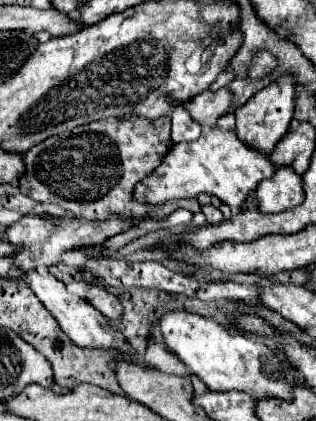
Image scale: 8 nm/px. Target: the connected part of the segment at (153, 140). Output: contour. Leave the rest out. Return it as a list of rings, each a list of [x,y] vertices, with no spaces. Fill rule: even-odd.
[[[170,117],[156,119],[154,123],[146,123],[146,119],[126,119],[126,123],[114,123],[114,119],[94,121],[86,127],[52,135],[26,151],[26,171],[20,177],[20,189],[38,203],[54,203],[86,219],[104,219],[110,213],[134,217],[138,221],[144,215],[162,219],[180,207],[198,213],[198,199],[172,199],[162,205],[142,205],[134,199],[136,183],[162,163],[172,145]]]

